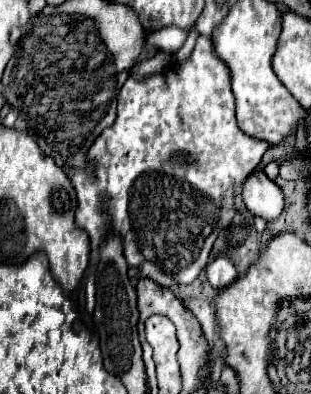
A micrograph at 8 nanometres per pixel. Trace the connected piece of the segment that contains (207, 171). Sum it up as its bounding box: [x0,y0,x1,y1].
[68,37,268,287]

